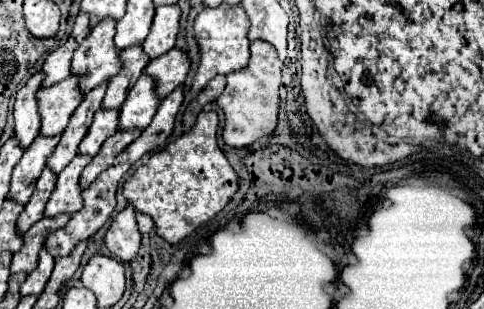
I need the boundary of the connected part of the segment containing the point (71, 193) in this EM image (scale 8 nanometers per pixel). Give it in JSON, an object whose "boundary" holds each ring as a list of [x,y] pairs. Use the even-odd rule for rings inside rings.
{"boundary":[[[77,155],[61,173],[55,185],[55,191],[51,193],[47,207],[45,207],[45,217],[55,217],[59,213],[77,213],[83,207],[83,197],[81,197],[81,187],[79,187],[79,175],[85,169],[85,165],[91,163],[89,155]]]}

